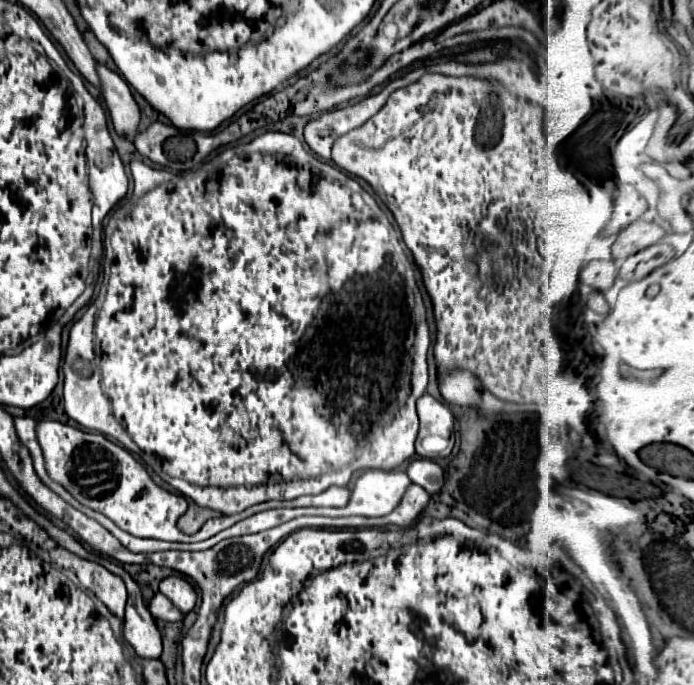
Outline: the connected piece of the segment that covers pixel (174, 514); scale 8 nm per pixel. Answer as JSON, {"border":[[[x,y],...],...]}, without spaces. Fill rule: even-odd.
{"border":[[[42,420],[36,424],[36,438],[38,444],[42,448],[44,454],[44,464],[46,464],[46,472],[48,476],[58,482],[60,486],[64,486],[80,504],[106,514],[118,528],[122,528],[124,532],[138,536],[138,538],[156,538],[156,540],[170,540],[170,542],[200,542],[206,540],[226,528],[230,528],[232,524],[262,512],[262,510],[270,510],[270,508],[296,508],[296,506],[344,506],[348,502],[350,490],[348,488],[328,488],[318,496],[300,496],[296,500],[290,502],[262,502],[256,504],[252,508],[246,508],[244,512],[232,514],[232,516],[218,516],[218,518],[210,518],[200,532],[188,536],[182,534],[176,526],[178,518],[186,512],[188,502],[184,496],[180,494],[172,494],[168,490],[162,490],[160,486],[156,486],[148,472],[144,470],[144,466],[140,462],[134,460],[134,456],[124,450],[122,446],[110,442],[106,436],[96,434],[96,432],[84,432],[78,428],[72,428],[68,424],[60,424],[54,420]]]}

